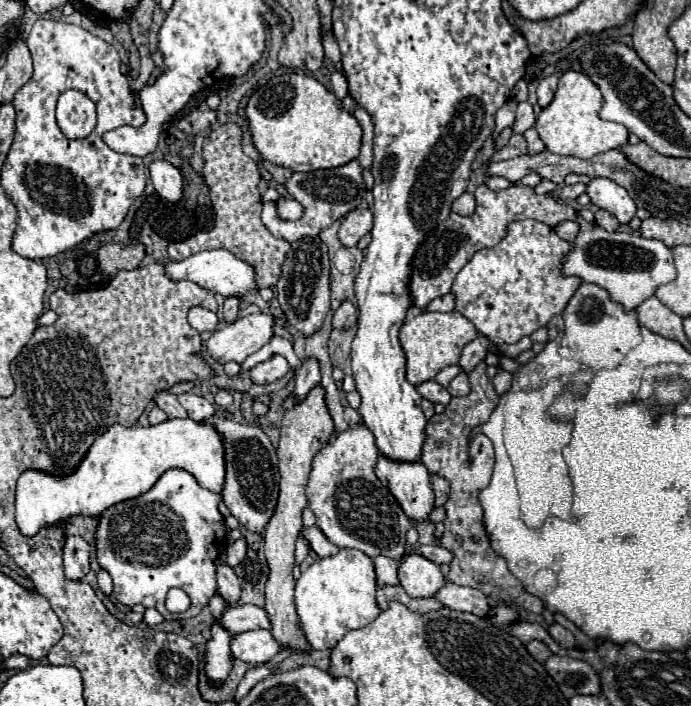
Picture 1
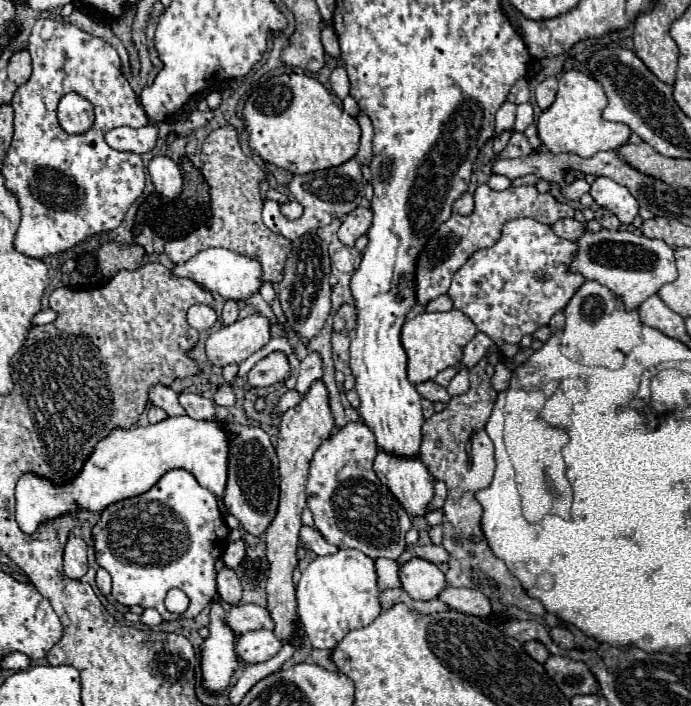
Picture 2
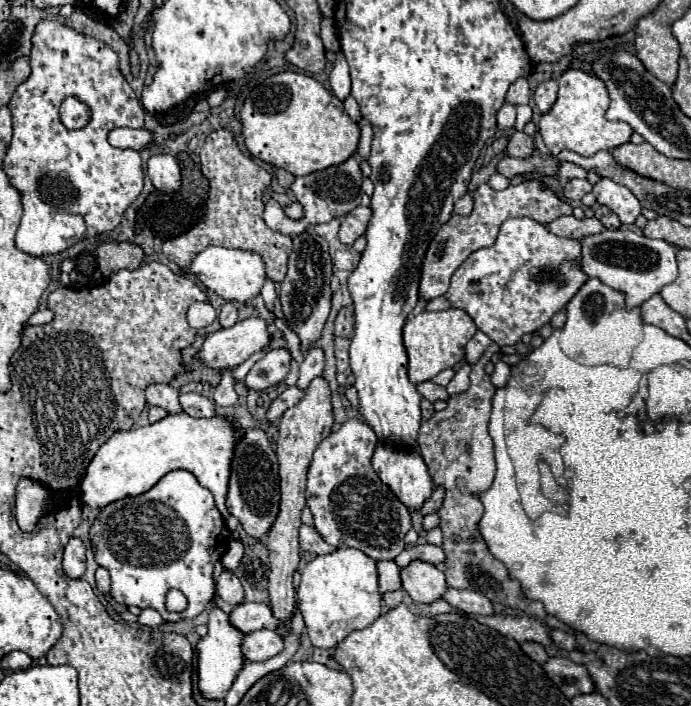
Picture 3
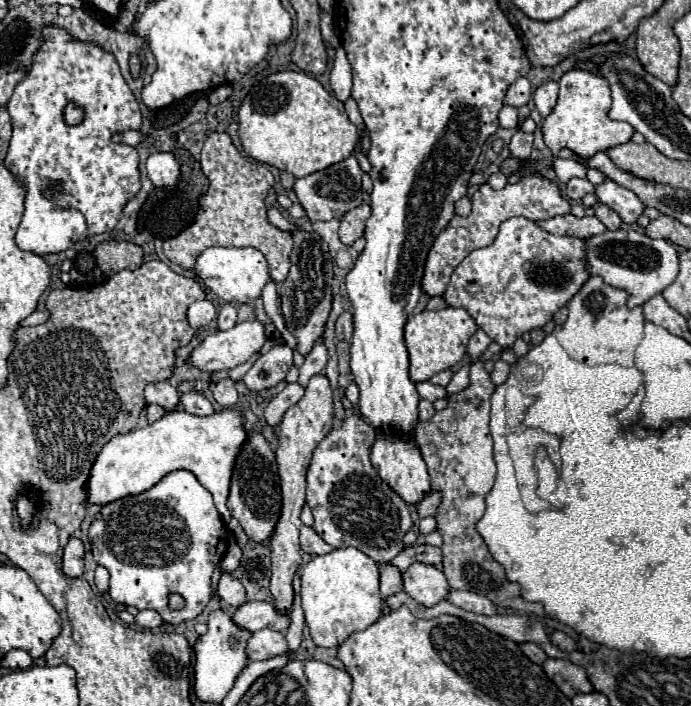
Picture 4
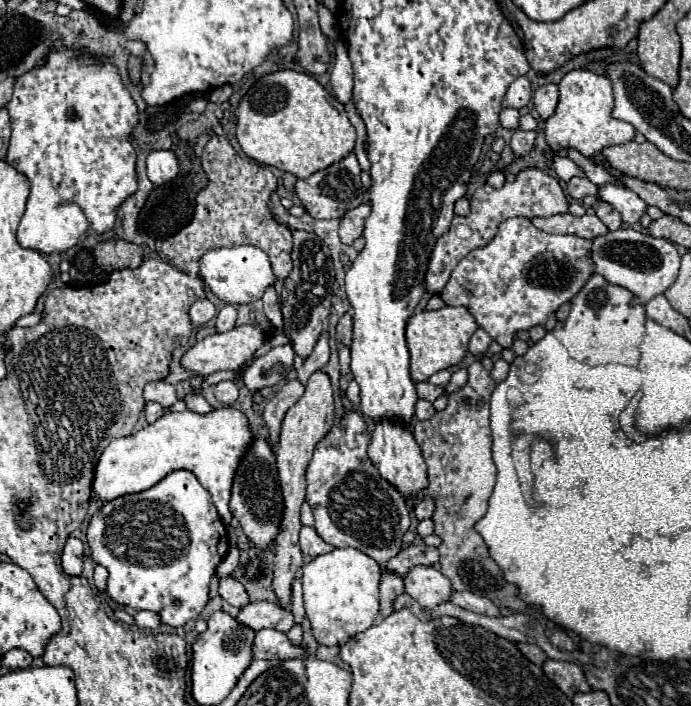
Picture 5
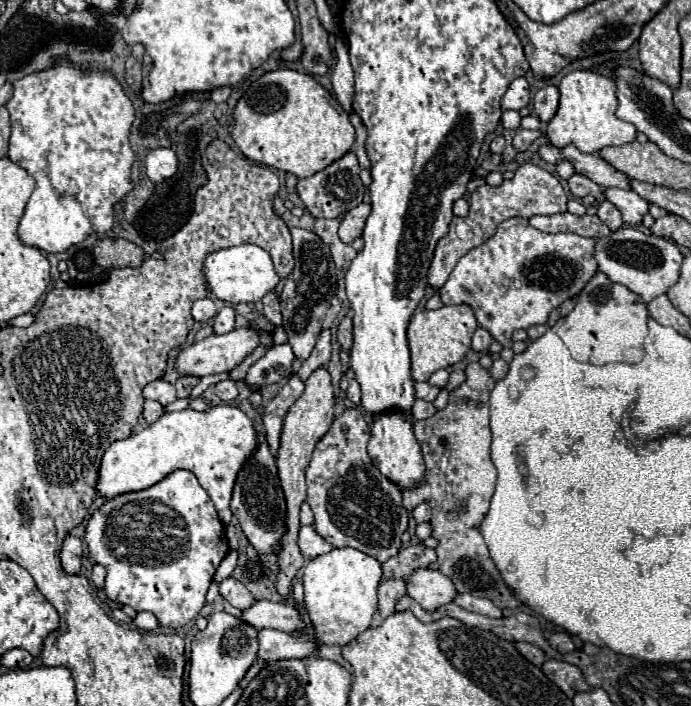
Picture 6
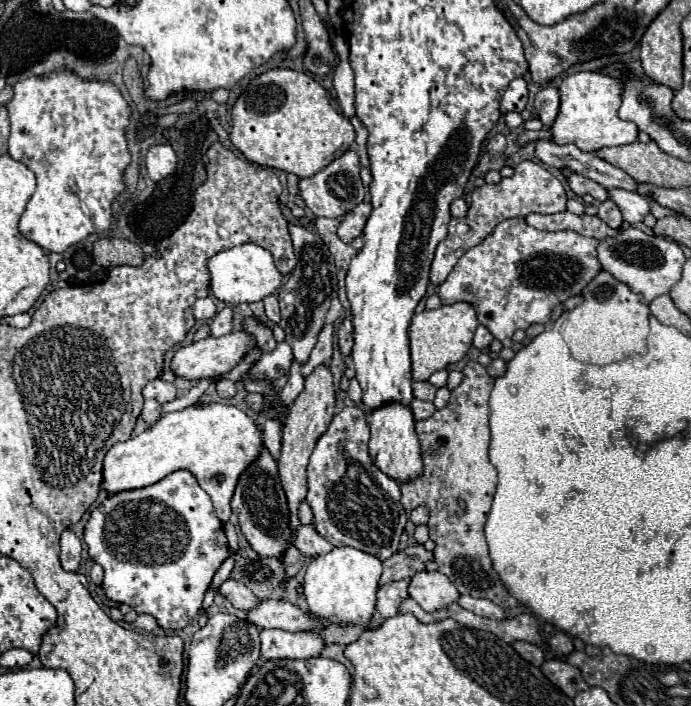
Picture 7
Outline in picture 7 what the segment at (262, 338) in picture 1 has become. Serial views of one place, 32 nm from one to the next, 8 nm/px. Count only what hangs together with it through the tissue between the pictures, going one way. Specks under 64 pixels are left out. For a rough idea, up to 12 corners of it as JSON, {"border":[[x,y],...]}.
{"border":[[244,330],[178,348],[172,370],[200,380],[230,372],[256,340]]}

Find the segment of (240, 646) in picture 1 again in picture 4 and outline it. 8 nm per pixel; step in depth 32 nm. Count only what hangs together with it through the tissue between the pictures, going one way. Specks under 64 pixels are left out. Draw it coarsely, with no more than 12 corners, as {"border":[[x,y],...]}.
{"border":[[264,628],[248,640],[248,660],[286,654],[282,632]]}

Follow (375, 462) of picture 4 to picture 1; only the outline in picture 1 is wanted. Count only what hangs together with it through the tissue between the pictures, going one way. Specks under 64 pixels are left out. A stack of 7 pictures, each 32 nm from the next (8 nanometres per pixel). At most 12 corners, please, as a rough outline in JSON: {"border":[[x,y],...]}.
{"border":[[380,456],[374,472],[412,522],[434,510],[422,462]]}

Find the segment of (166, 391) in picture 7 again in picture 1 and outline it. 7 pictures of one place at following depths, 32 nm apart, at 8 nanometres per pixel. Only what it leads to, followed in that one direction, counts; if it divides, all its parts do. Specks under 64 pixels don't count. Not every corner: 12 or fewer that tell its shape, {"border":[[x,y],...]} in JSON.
{"border":[[158,392],[154,400],[168,418],[188,418],[172,392]]}

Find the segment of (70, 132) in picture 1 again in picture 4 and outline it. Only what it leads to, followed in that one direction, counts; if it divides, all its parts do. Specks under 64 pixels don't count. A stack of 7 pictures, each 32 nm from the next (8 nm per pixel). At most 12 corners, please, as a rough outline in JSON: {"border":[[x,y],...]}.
{"border":[[68,102],[64,122],[76,126],[84,120],[84,108]]}

